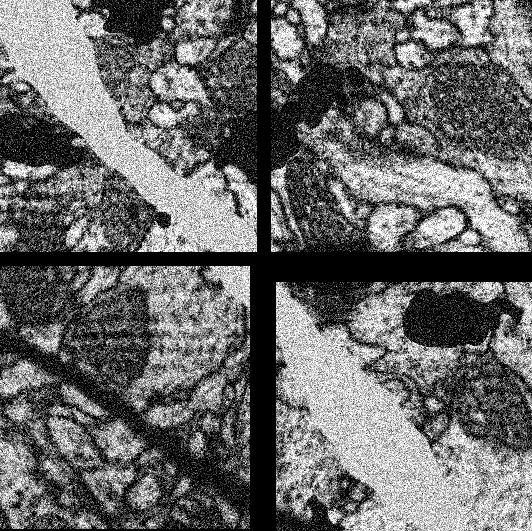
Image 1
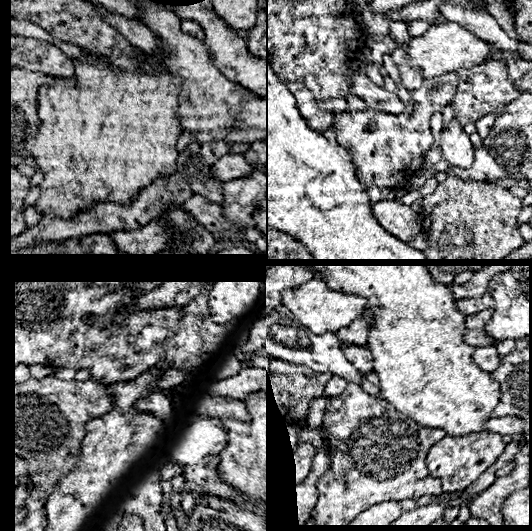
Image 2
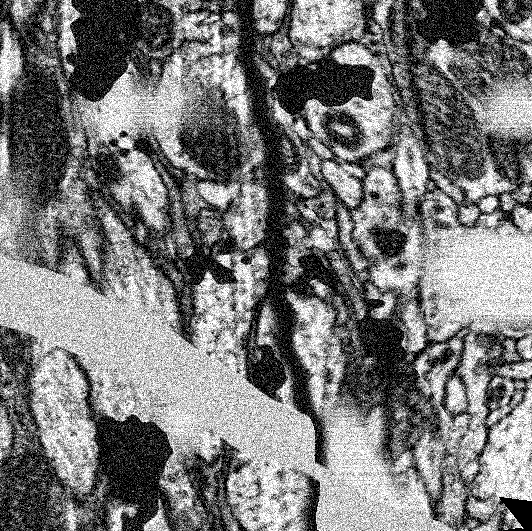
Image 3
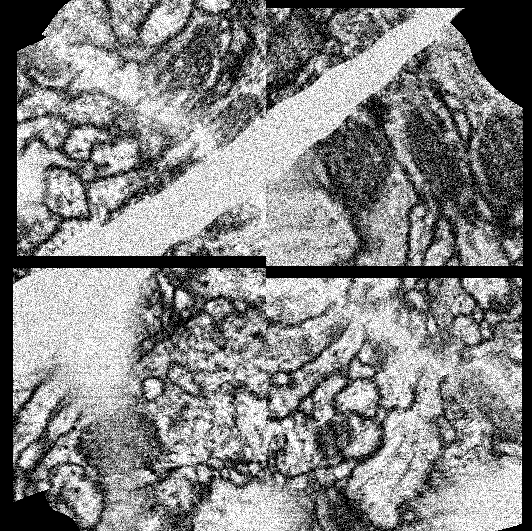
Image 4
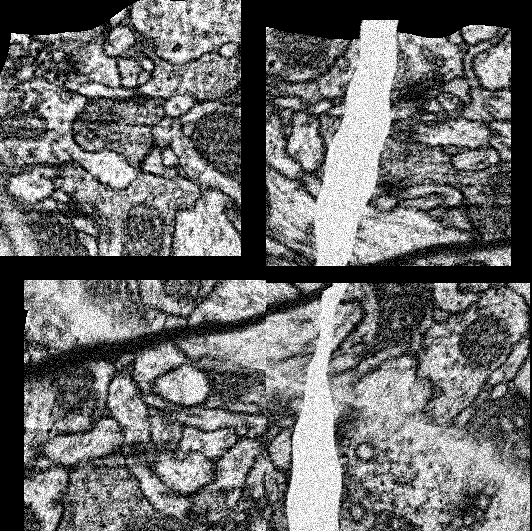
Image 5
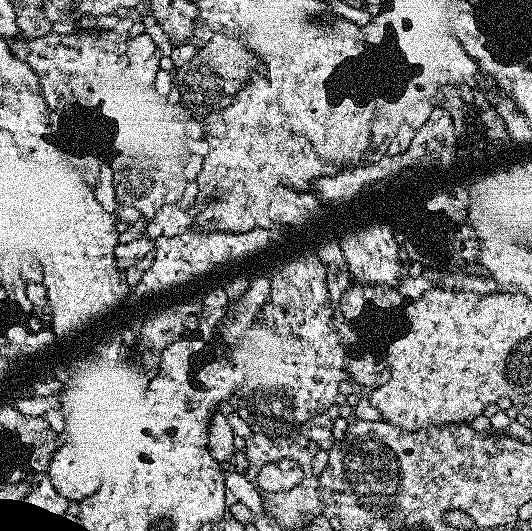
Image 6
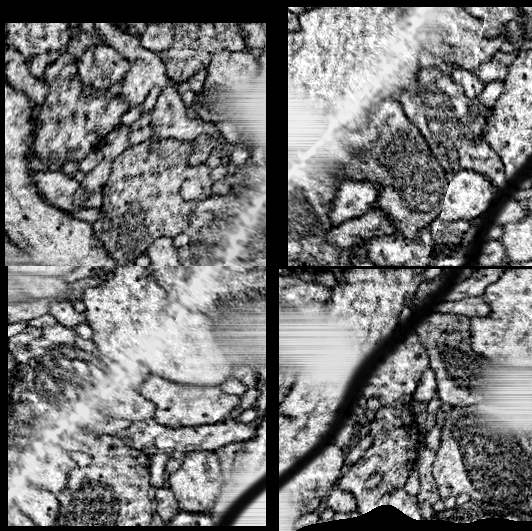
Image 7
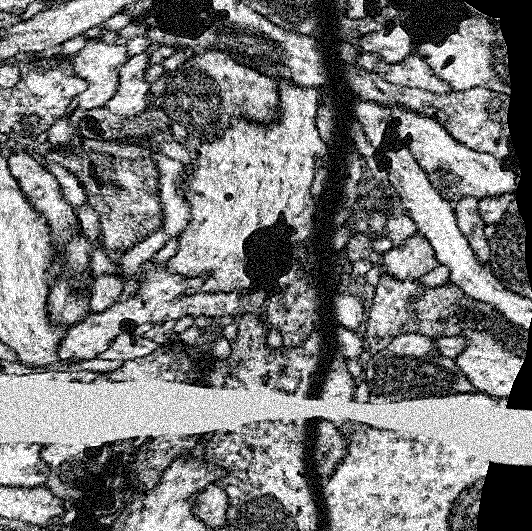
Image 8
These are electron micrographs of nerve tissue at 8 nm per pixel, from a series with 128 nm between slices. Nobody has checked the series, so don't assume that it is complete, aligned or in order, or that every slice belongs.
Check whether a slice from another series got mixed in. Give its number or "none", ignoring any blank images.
3

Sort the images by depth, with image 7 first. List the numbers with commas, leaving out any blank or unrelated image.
7, 2, 6, 8, 4, 5, 1

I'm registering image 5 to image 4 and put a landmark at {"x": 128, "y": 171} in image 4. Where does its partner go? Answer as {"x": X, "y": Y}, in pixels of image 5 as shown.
{"x": 216, "y": 380}

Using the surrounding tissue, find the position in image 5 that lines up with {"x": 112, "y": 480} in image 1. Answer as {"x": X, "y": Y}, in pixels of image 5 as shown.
{"x": 190, "y": 526}

